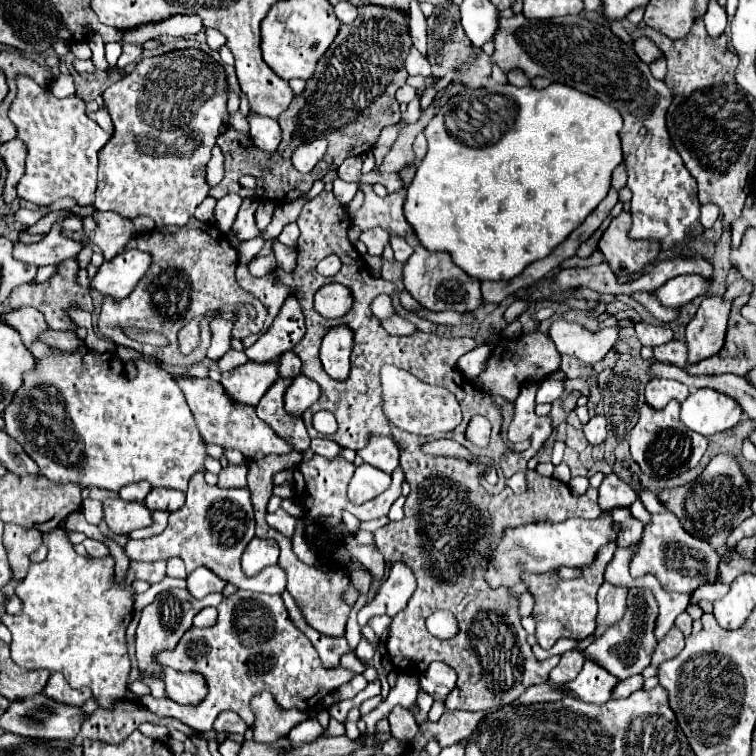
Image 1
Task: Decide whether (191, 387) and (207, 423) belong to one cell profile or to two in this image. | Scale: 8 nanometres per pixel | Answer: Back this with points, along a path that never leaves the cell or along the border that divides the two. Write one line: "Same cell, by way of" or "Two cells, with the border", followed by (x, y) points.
Same cell, by way of (200, 406)

